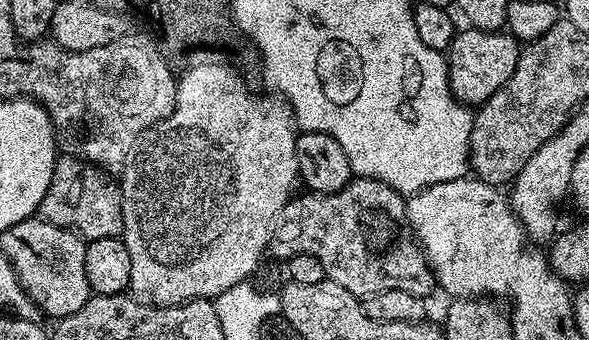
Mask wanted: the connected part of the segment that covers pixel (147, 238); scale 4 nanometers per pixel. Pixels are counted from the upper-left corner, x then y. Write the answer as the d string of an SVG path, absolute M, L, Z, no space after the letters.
M199 49L190 56L192 67L177 79L175 89L175 108L169 117L160 123L155 123L148 131L140 135L135 143L135 150L127 160L126 167L121 172L121 190L123 193L123 243L129 249L131 258L131 286L132 296L146 301L157 307L173 307L180 303L187 303L191 299L214 300L219 294L233 286L250 280L250 275L259 267L259 258L263 251L268 250L271 237L271 225L279 215L279 210L292 198L291 186L297 183L299 166L295 157L295 141L297 128L295 115L287 100L275 93L258 95L258 90L247 86L246 81L234 66L223 64L222 54L211 49Z

